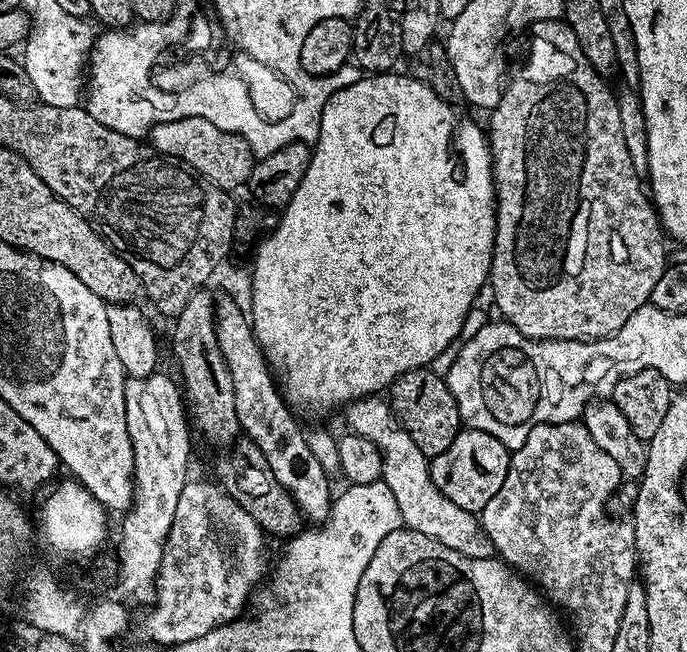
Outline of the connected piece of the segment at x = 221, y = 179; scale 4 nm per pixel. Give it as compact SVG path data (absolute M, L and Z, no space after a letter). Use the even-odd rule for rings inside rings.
M186 117L156 124L150 133L150 143L157 152L183 164L207 183L216 184L225 190L243 189L252 173L254 155L251 146L243 137L220 130L204 118Z

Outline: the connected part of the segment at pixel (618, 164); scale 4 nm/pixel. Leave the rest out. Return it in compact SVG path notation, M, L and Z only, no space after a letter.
M543 20L531 25L532 41L528 44L528 64L524 64L512 76L512 81L503 85L498 106L491 109L492 132L487 133L492 149L492 183L496 186L496 237L492 251L492 274L490 292L496 299L496 308L503 319L531 340L602 340L622 327L626 318L634 314L643 304L652 299L652 291L662 278L670 263L668 252L664 249L666 233L660 227L660 218L649 193L640 189L641 177L637 176L626 154L626 141L622 138L622 118L617 97L607 88L605 77L599 76L594 66L588 64L578 38L560 20Z

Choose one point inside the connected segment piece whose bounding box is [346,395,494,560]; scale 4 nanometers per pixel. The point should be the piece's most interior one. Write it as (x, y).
(423, 507)

